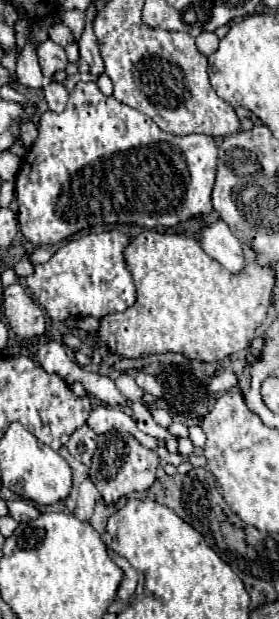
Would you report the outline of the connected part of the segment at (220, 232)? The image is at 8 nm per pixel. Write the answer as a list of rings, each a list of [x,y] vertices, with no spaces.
[[[216,221],[214,225],[204,227],[200,245],[212,259],[216,259],[230,273],[240,273],[246,265],[242,245],[224,221]]]

